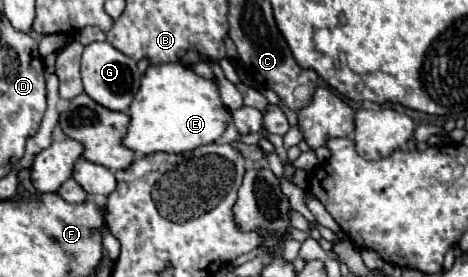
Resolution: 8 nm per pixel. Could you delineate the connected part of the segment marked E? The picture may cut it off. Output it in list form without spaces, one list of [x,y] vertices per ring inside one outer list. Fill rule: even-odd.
[[[164,63],[164,65],[154,65],[148,67],[146,75],[142,77],[142,85],[138,95],[134,95],[134,101],[128,109],[130,113],[130,127],[128,127],[128,135],[124,139],[124,145],[136,153],[186,153],[192,151],[200,145],[208,145],[214,143],[216,139],[220,139],[220,135],[226,131],[226,125],[232,121],[230,111],[224,107],[220,95],[218,95],[218,85],[212,79],[204,79],[200,75],[196,75],[192,69],[180,65],[180,63]]]

